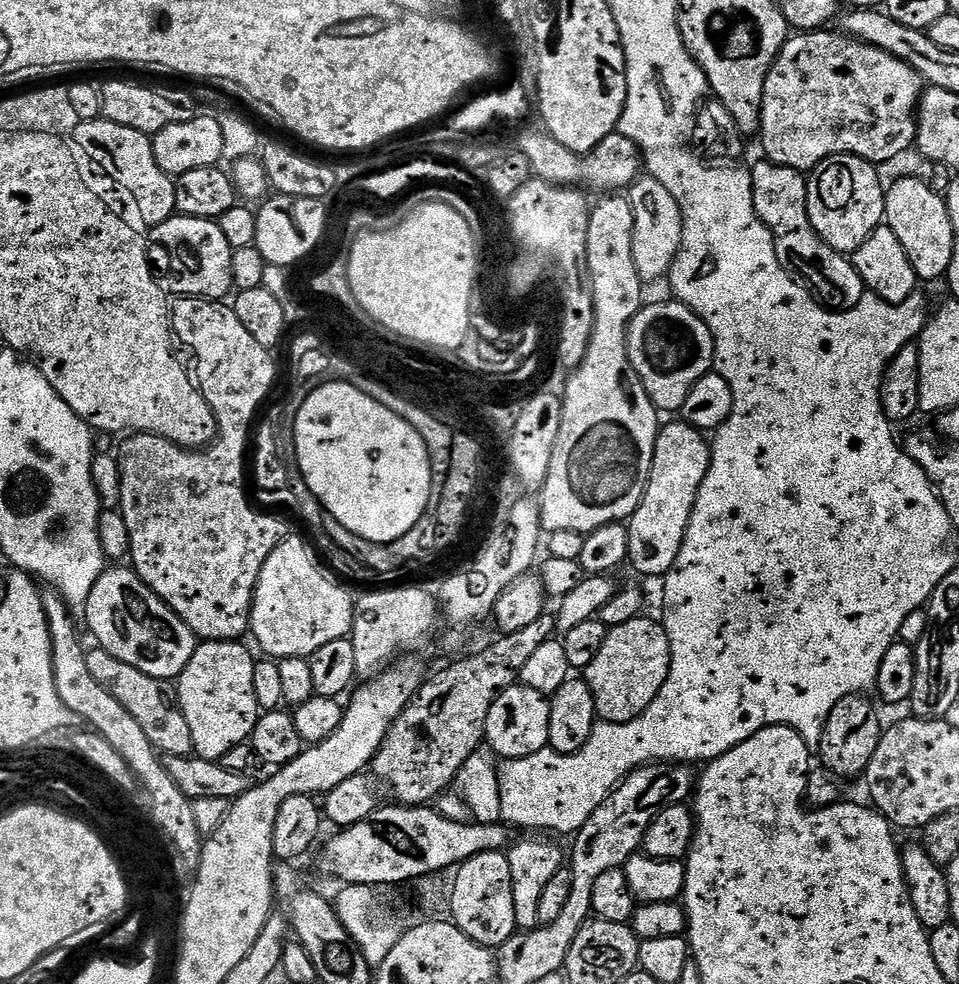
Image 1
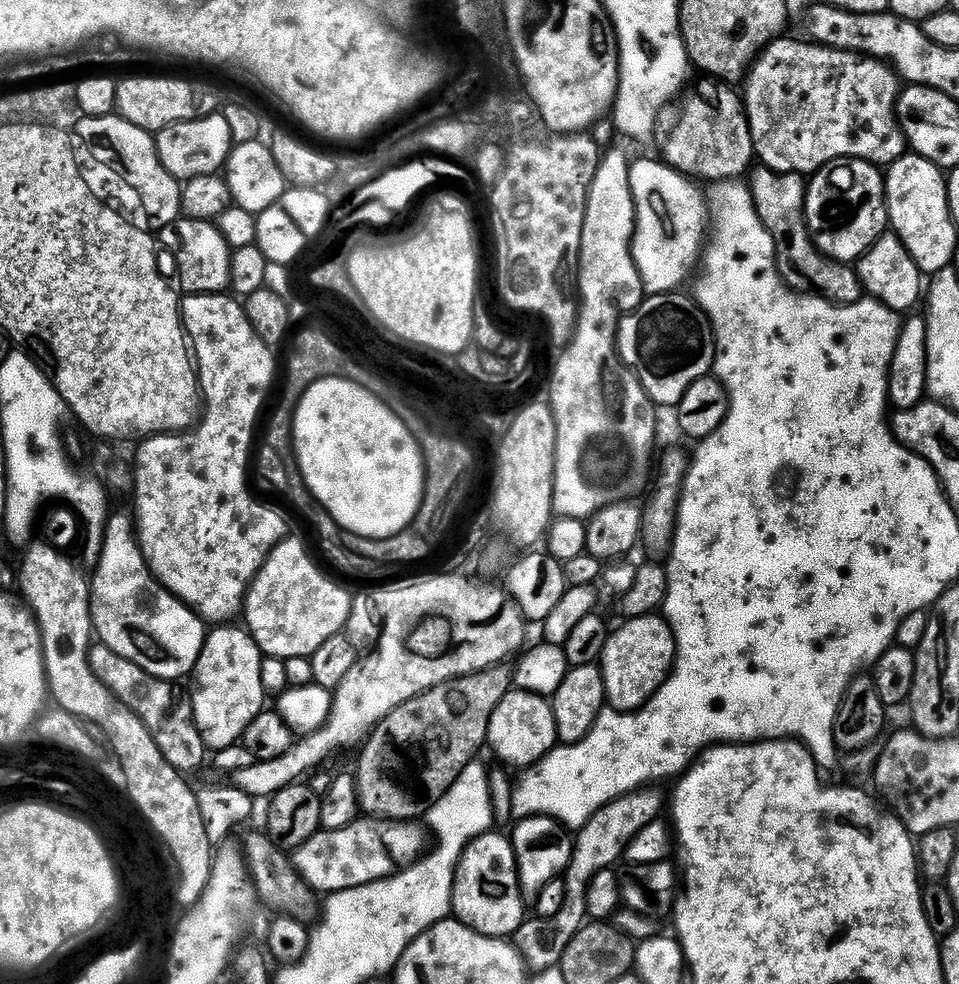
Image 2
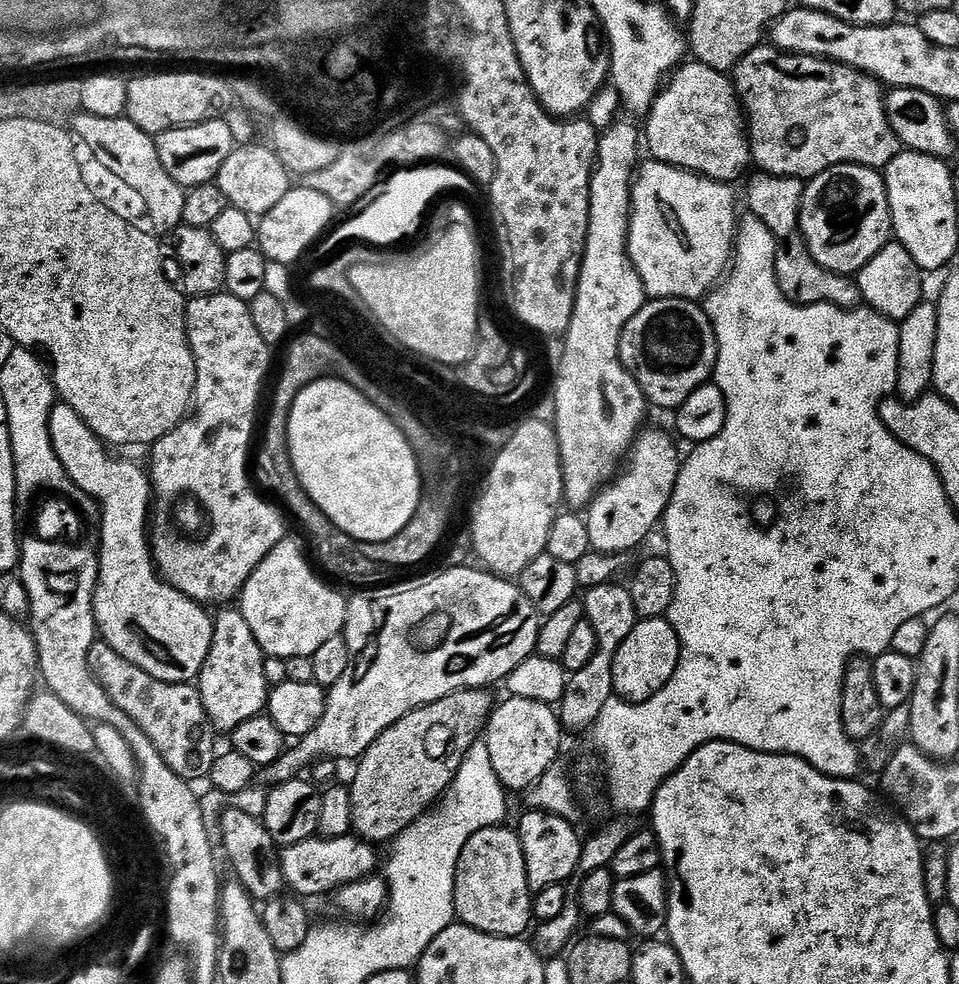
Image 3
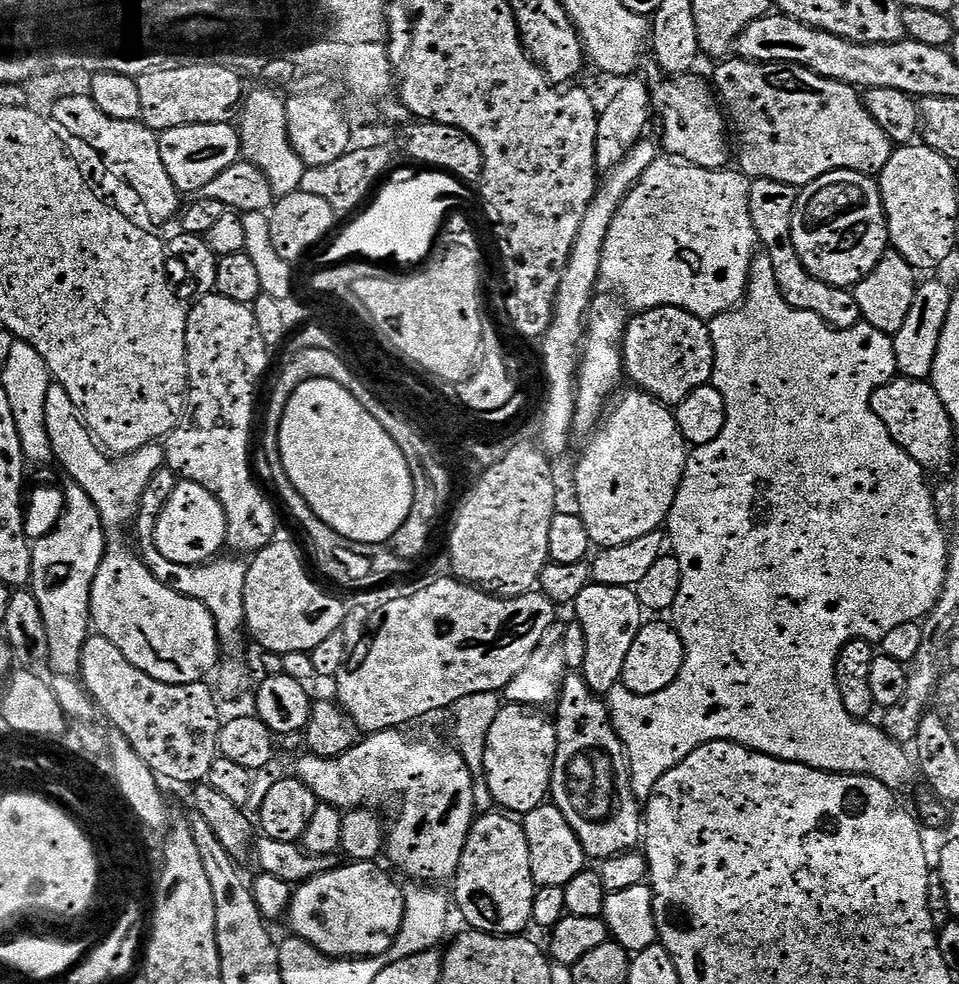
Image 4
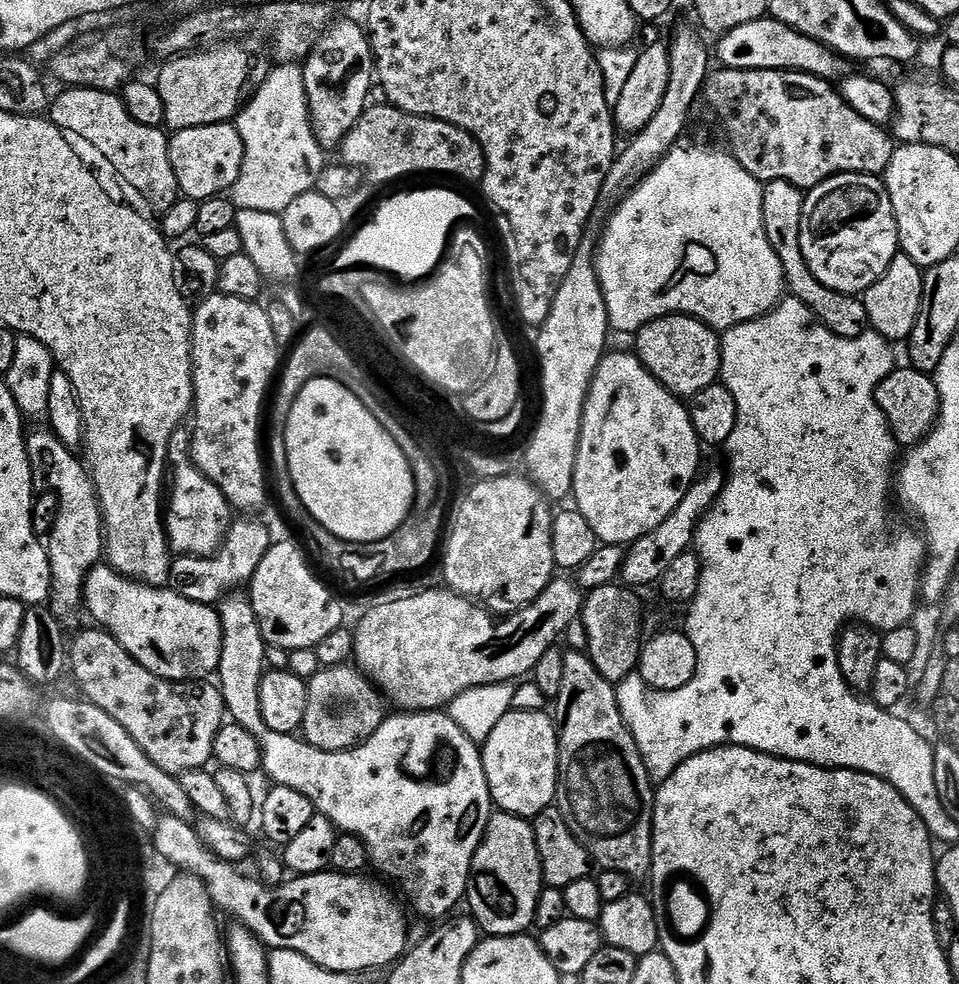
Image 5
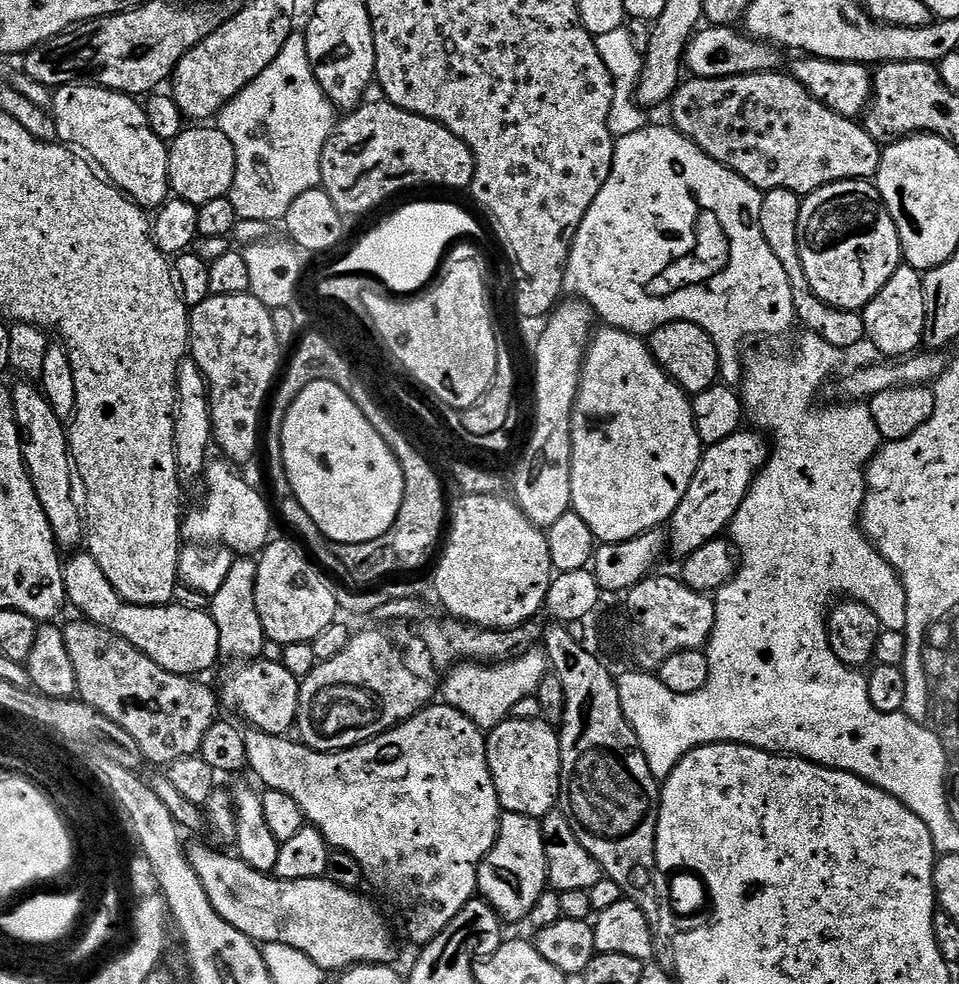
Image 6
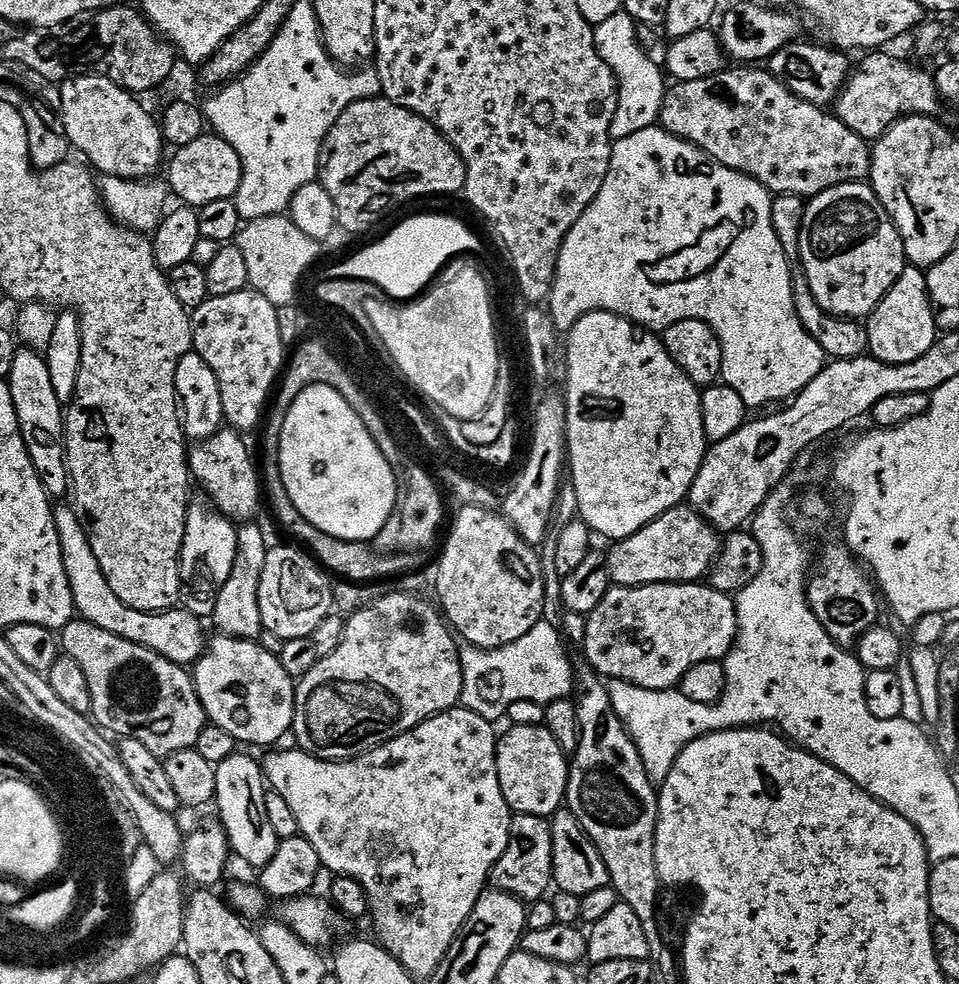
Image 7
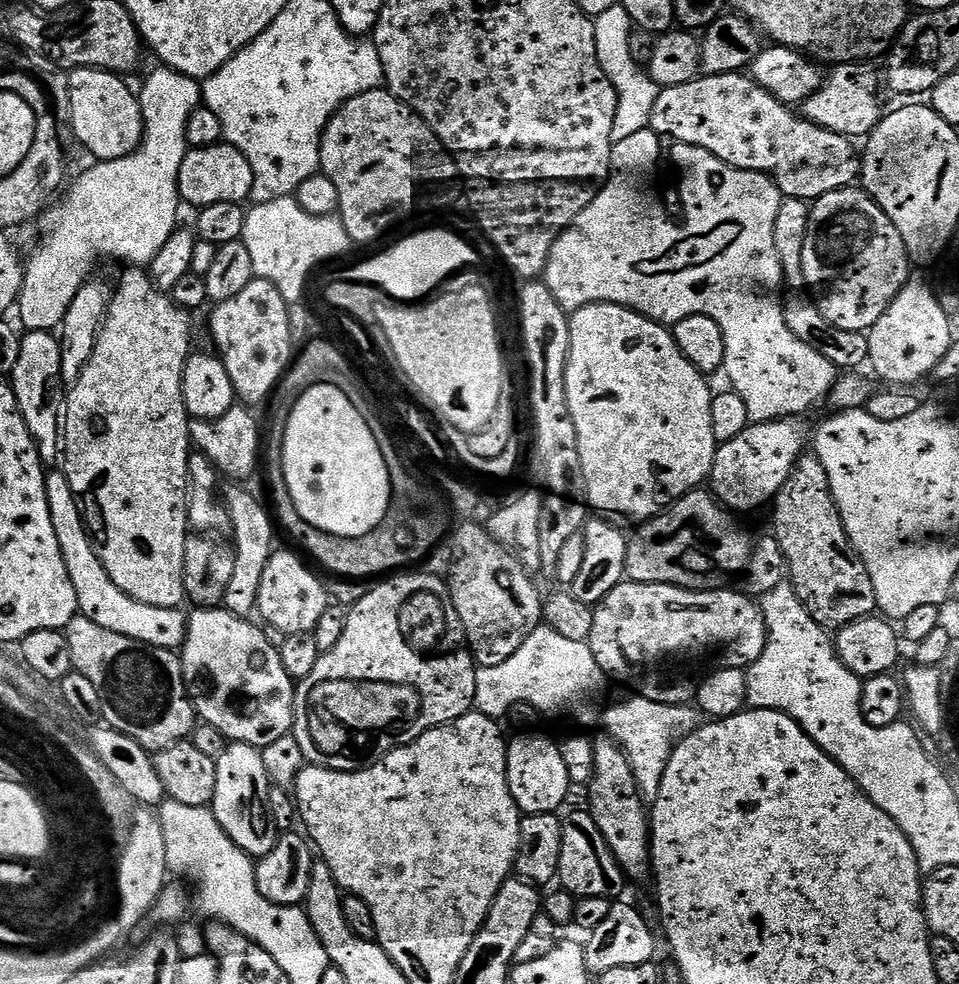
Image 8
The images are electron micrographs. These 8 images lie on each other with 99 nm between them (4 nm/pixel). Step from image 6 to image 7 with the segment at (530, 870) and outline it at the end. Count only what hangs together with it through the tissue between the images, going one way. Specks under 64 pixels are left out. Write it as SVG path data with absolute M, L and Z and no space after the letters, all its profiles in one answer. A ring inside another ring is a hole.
M517 813L511 824L511 838L505 854L495 864L490 877L493 887L512 893L527 903L535 903L547 895L547 888L553 883L553 838L551 823L543 816L522 815Z

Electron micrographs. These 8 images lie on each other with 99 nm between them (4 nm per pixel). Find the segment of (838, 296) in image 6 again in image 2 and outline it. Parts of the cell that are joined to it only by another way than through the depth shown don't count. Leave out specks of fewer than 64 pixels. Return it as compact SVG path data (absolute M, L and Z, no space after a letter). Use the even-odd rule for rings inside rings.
M835 160L833 164L827 164L825 168L820 168L807 181L806 187L808 189L808 197L804 203L804 217L808 219L808 230L812 234L812 241L818 246L820 252L825 252L831 260L838 260L841 262L855 262L861 256L866 254L866 250L870 250L870 246L874 246L874 242L885 231L886 221L888 218L888 210L884 203L884 182L886 176L877 165L872 164L869 160Z

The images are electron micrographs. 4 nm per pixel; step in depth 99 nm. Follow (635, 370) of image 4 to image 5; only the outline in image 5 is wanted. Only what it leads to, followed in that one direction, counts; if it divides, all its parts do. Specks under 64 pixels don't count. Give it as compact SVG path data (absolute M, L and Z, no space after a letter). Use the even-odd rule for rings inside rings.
M663 316L635 333L634 355L666 390L691 398L698 390L717 383L720 374L720 336L692 316Z

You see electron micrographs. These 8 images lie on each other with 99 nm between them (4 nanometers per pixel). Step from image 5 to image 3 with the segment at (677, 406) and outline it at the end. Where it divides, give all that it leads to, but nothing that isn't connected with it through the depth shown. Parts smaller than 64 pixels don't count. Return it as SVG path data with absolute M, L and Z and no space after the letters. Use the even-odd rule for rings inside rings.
M650 428L637 436L622 471L597 492L586 509L594 552L628 554L631 548L638 547L651 534L655 524L657 527L664 519L664 511L668 509L674 486L680 477L682 452L680 456L675 439L672 441L666 433Z

